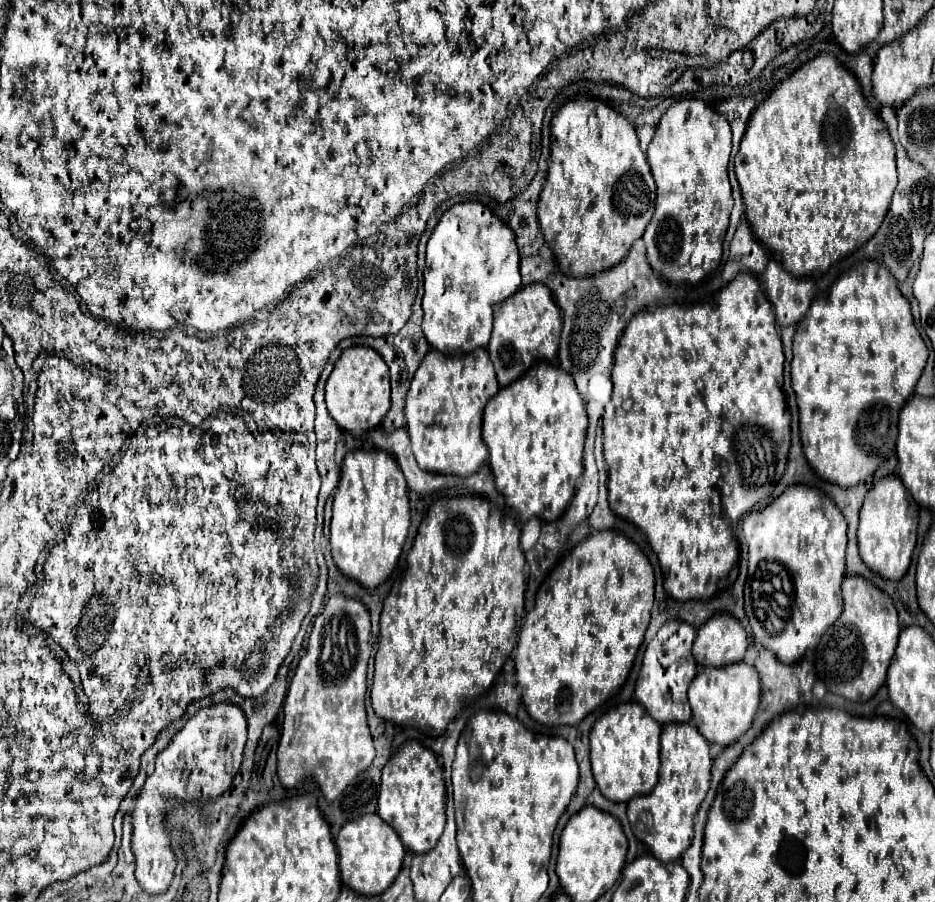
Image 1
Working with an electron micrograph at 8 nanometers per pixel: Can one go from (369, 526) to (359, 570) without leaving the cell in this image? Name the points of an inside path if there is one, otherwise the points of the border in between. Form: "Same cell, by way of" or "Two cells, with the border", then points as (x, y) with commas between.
Same cell, by way of (362, 549)

